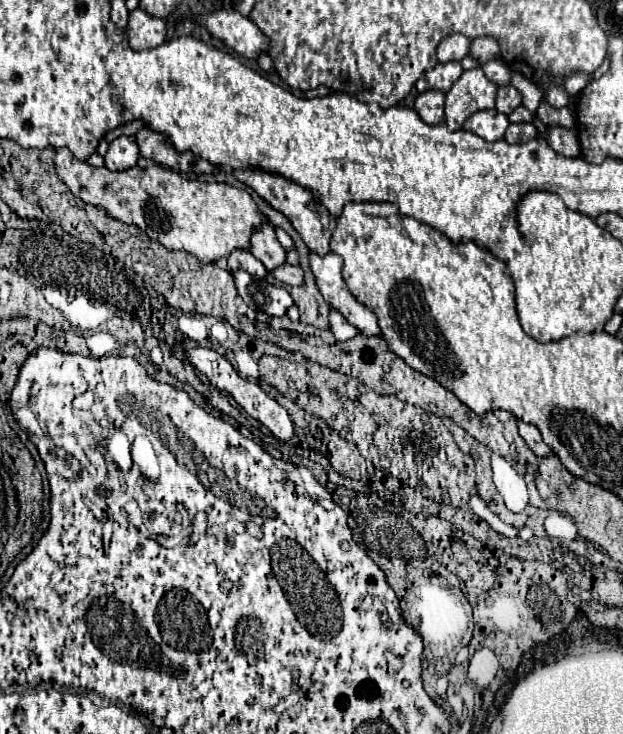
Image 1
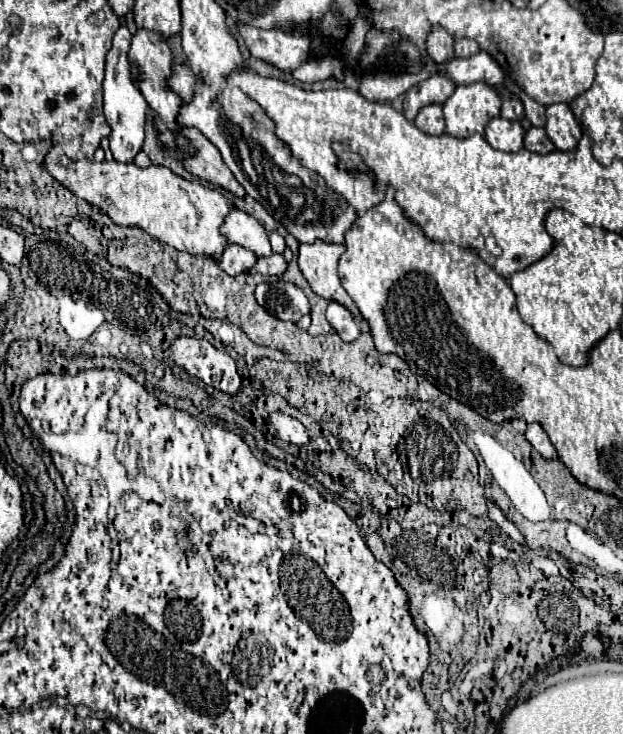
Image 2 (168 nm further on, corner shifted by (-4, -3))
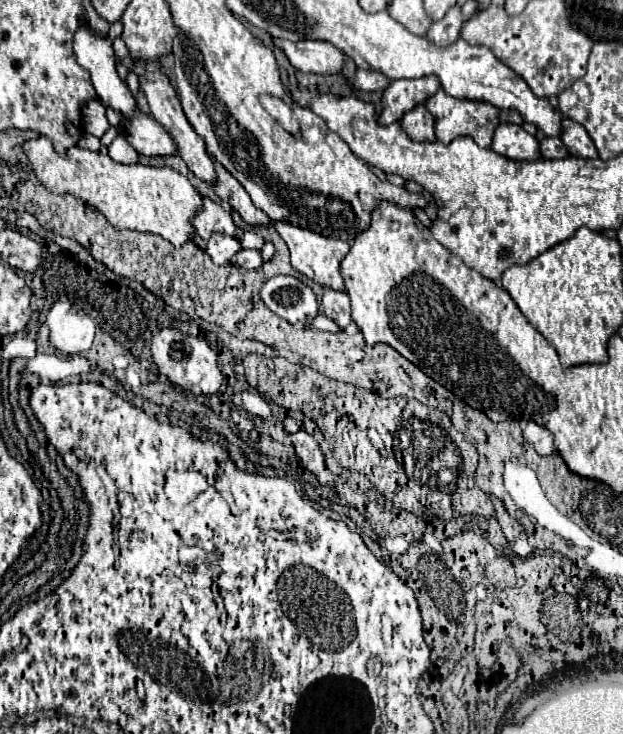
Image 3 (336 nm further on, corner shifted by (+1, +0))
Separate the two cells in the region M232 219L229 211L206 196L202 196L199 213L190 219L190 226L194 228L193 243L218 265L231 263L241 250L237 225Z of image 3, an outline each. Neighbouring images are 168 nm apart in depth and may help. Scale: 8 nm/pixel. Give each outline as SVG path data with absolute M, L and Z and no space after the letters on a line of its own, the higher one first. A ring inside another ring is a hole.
M202 196L202 208L190 219L190 226L194 228L193 243L205 250L207 239L210 239L212 232L237 236L237 225L232 219L229 211L209 197Z
M212 232L210 239L207 239L205 253L210 256L214 263L226 265L231 263L234 255L241 250L237 236L224 235L221 232Z

